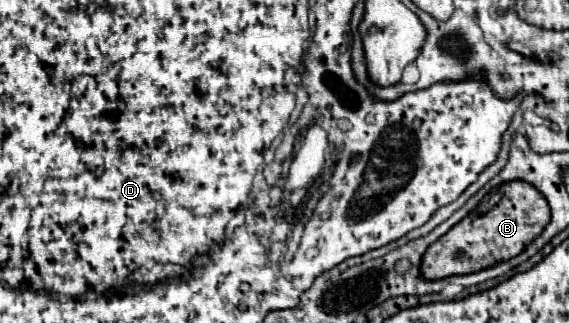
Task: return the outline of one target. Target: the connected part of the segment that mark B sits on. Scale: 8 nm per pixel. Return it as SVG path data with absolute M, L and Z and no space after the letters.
M510 181L502 185L502 203L498 203L486 215L474 219L464 217L446 235L434 241L420 263L420 273L426 281L444 279L450 275L466 275L488 269L500 261L508 261L524 251L524 247L536 239L550 221L550 207L546 199L524 181Z

